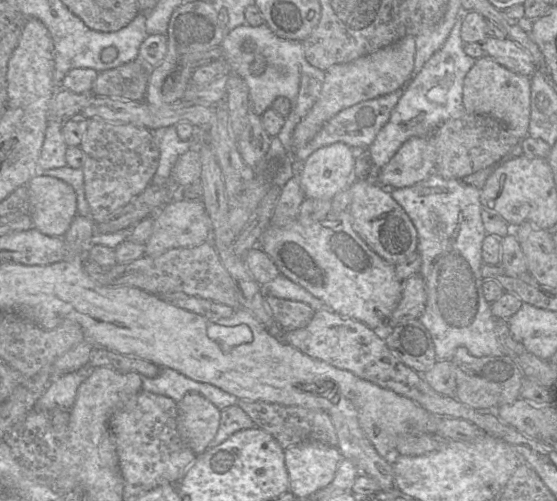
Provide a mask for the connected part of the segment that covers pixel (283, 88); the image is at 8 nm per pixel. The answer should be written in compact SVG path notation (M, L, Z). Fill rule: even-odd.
M266 23L259 26L251 26L249 24L236 26L228 31L221 46L224 50L223 59L228 64L229 73L238 75L245 81L249 91L251 111L256 115L261 116L265 110L271 108L273 101L279 96L288 98L291 104L296 104L296 90L299 93L299 87L302 86L301 78L303 74L307 74L309 83L311 84L308 88L305 88L305 92L312 96L317 96L318 93L321 93L325 71L312 66L306 60L302 42L279 37ZM246 40L252 41L254 45L253 50L249 53L242 50L242 45Z

